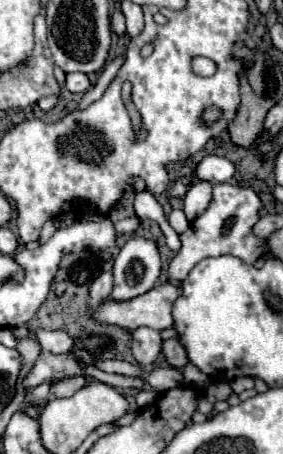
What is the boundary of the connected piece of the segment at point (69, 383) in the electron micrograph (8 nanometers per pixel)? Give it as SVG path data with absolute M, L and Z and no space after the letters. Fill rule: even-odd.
M65 376L51 384L51 394L49 394L47 402L51 398L71 398L83 386L85 386L85 376Z

